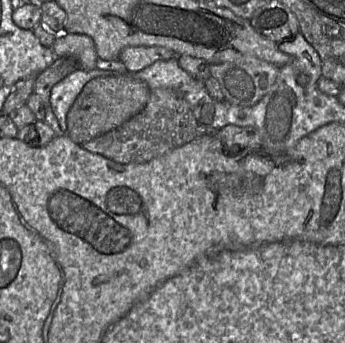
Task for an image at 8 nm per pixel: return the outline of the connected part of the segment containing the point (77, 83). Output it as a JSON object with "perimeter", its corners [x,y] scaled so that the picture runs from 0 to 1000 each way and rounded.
{"perimeter":[[[223,201],[159,245],[148,262],[145,306],[180,385],[194,382],[194,329],[241,254],[264,233],[296,222],[342,216],[333,207]]]}

